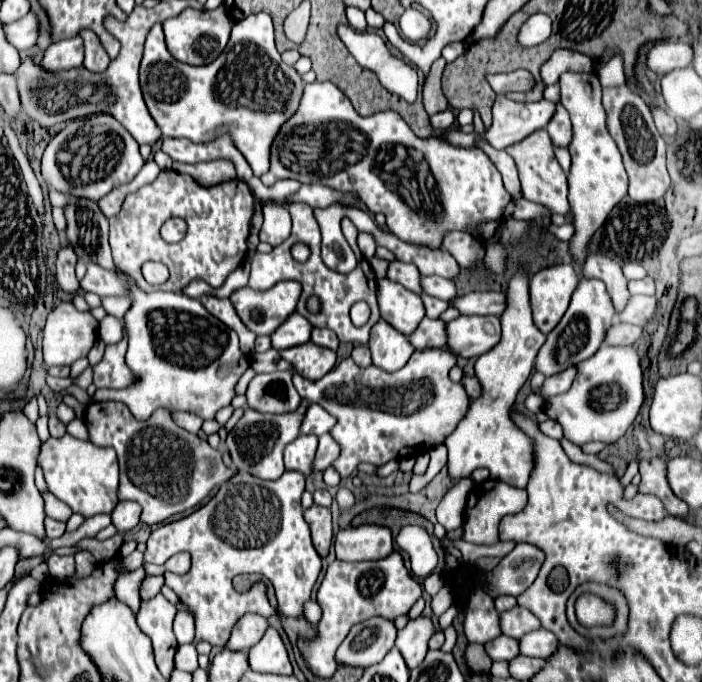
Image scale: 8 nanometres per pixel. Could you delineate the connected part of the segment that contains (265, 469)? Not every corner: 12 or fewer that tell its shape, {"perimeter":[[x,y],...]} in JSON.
{"perimeter":[[246,410],[226,436],[238,472],[284,474],[284,446],[300,436],[300,414]]}

